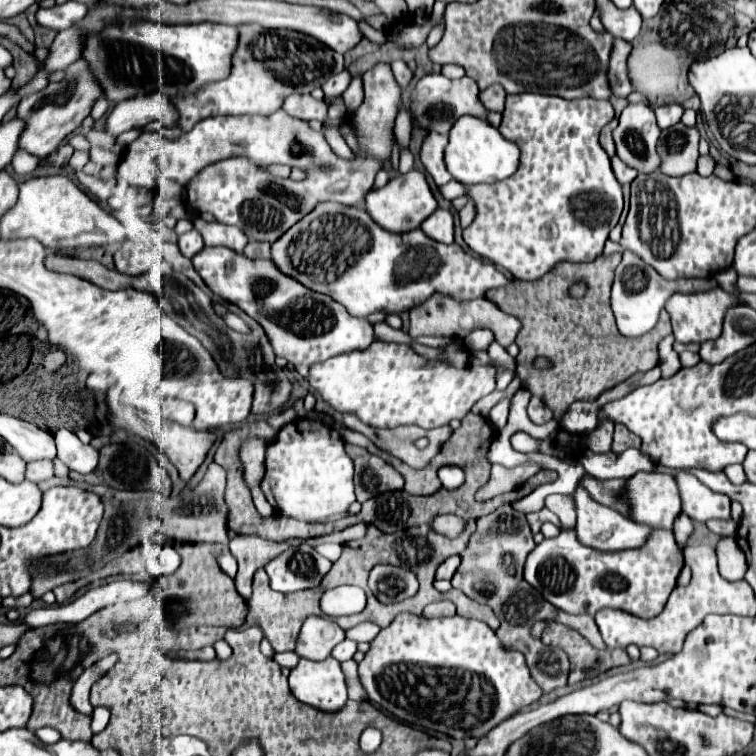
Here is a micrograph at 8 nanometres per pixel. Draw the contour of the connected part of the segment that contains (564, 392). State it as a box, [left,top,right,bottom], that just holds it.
[485,253,671,423]

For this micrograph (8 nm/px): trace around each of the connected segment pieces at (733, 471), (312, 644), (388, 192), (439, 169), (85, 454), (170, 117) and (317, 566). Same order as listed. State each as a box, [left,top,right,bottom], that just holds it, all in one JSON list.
[[723,465,745,485],[295,615,345,661],[365,169,437,233],[421,133,453,185],[55,427,99,473],[107,93,177,137],[265,545,331,593]]

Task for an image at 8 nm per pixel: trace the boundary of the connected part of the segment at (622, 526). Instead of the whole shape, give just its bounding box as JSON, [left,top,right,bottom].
[575,485,651,551]

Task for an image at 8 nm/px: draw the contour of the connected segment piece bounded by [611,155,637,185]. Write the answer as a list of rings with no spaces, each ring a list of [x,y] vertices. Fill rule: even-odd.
[[[617,155],[611,157],[611,165],[613,165],[613,173],[615,173],[615,177],[617,177],[617,181],[621,185],[631,183],[637,177],[637,171],[635,169],[629,169],[629,165],[625,165]]]

